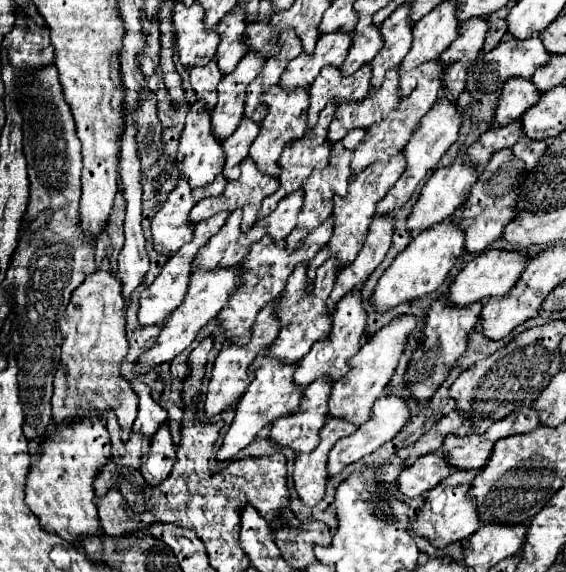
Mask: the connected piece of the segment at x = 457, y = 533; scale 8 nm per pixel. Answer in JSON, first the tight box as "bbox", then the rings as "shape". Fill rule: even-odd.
{"bbox":[412,472,480,548],"shape":[[[452,472],[436,488],[426,492],[424,508],[418,512],[418,516],[412,524],[412,532],[426,538],[434,548],[446,548],[454,542],[462,542],[462,540],[470,538],[480,526],[478,512],[476,512],[476,502],[466,496],[466,492],[472,484],[472,478],[476,474],[478,472]],[[428,504],[430,504],[430,510],[428,510]]]}

